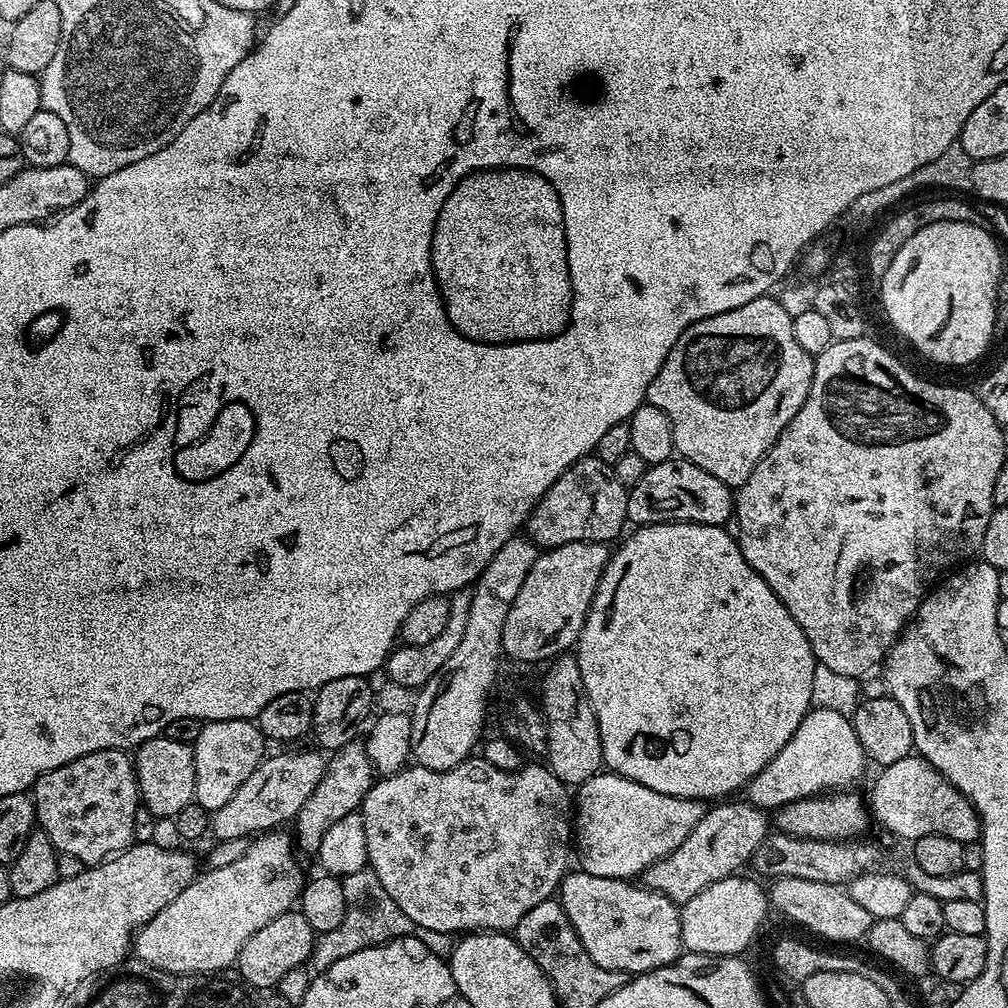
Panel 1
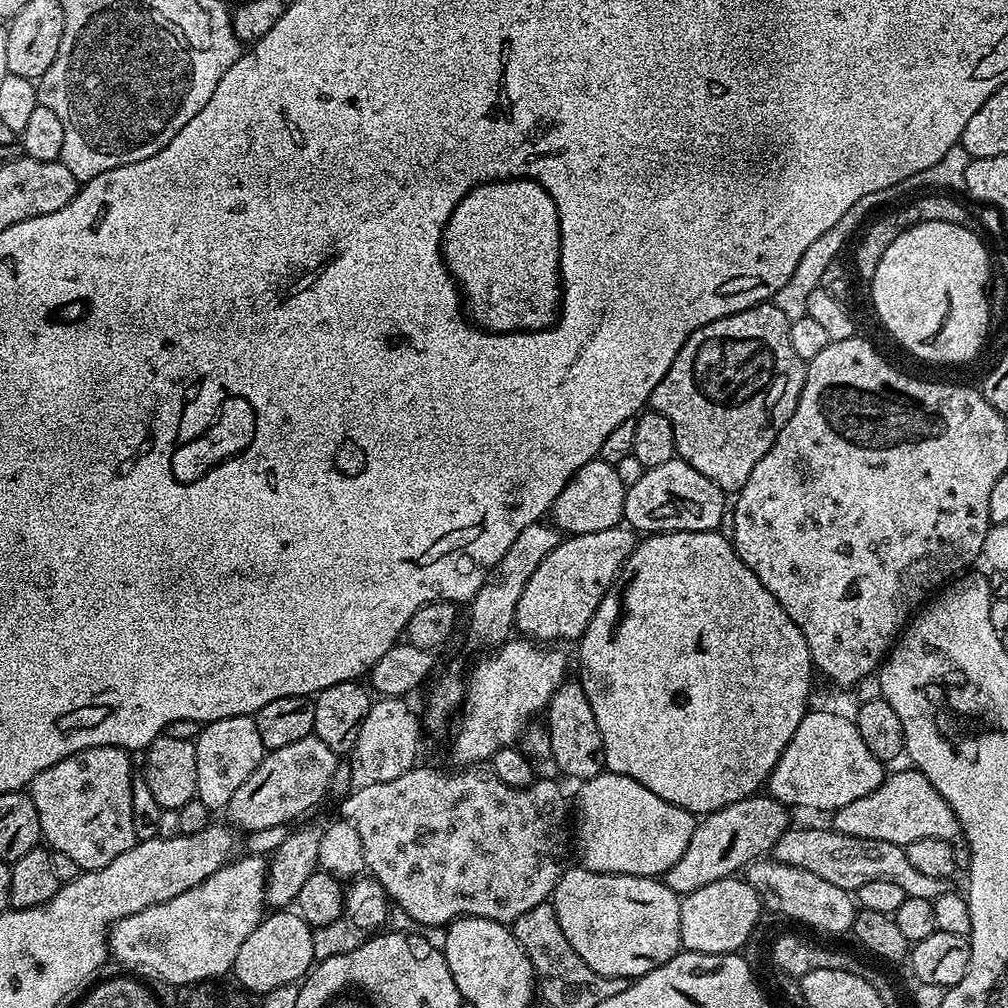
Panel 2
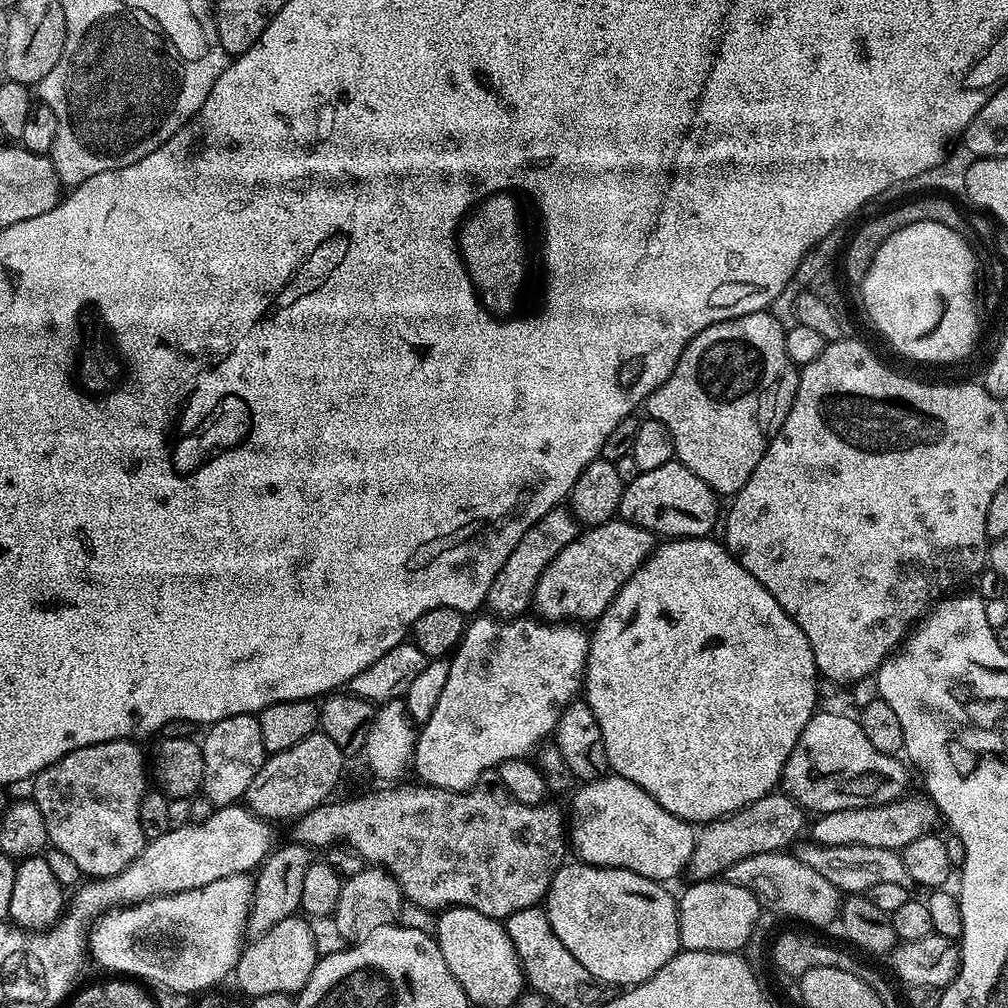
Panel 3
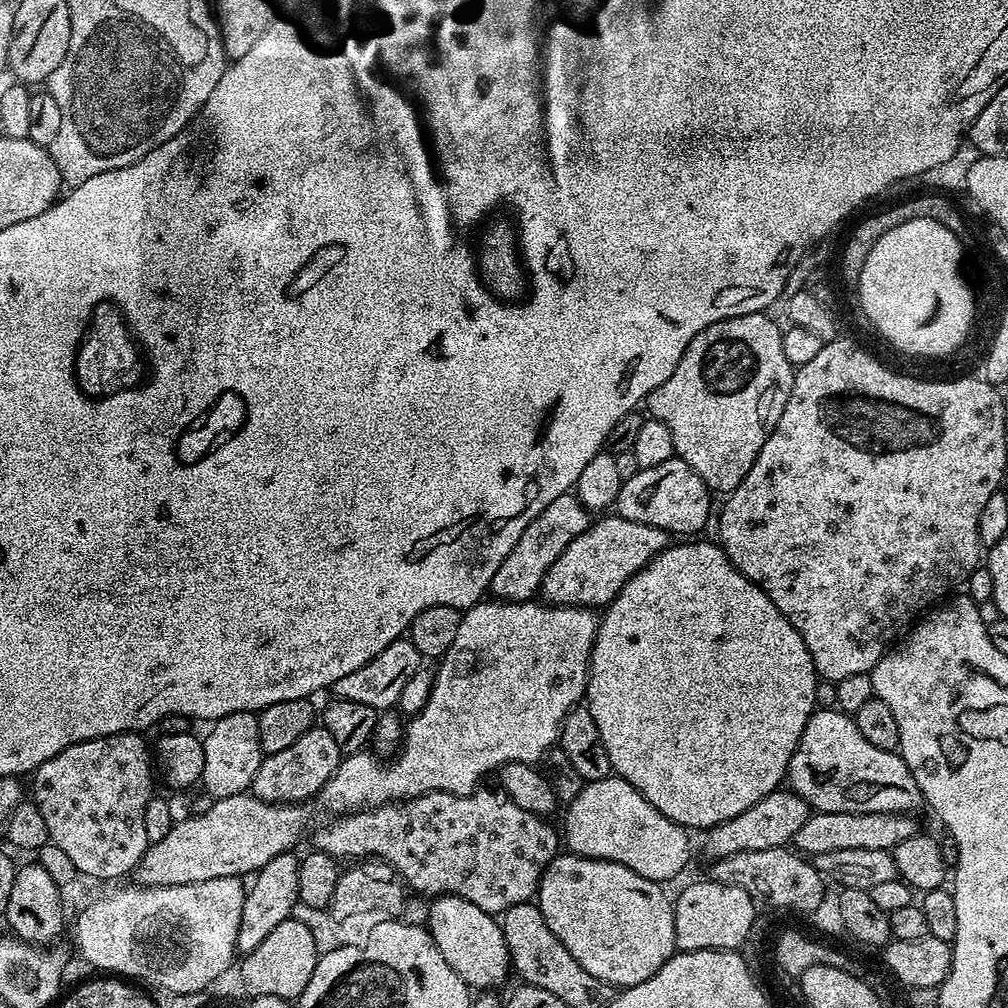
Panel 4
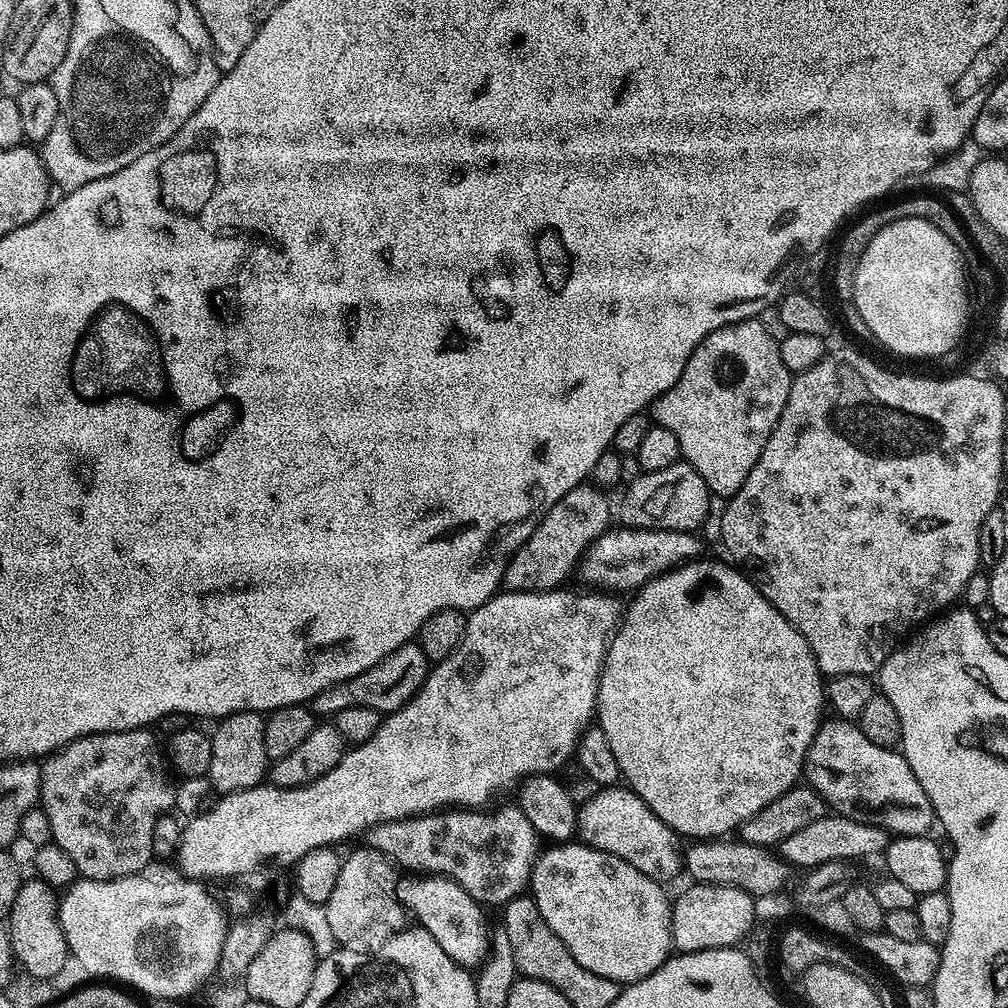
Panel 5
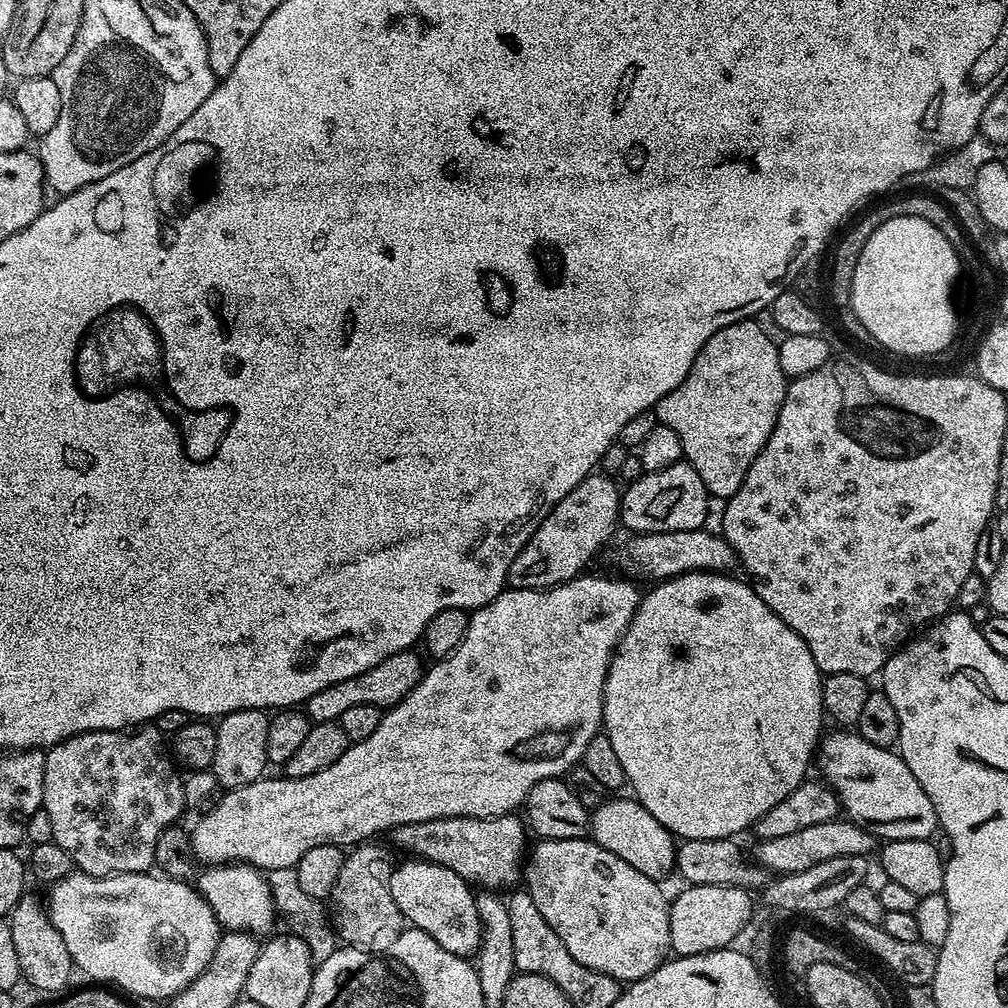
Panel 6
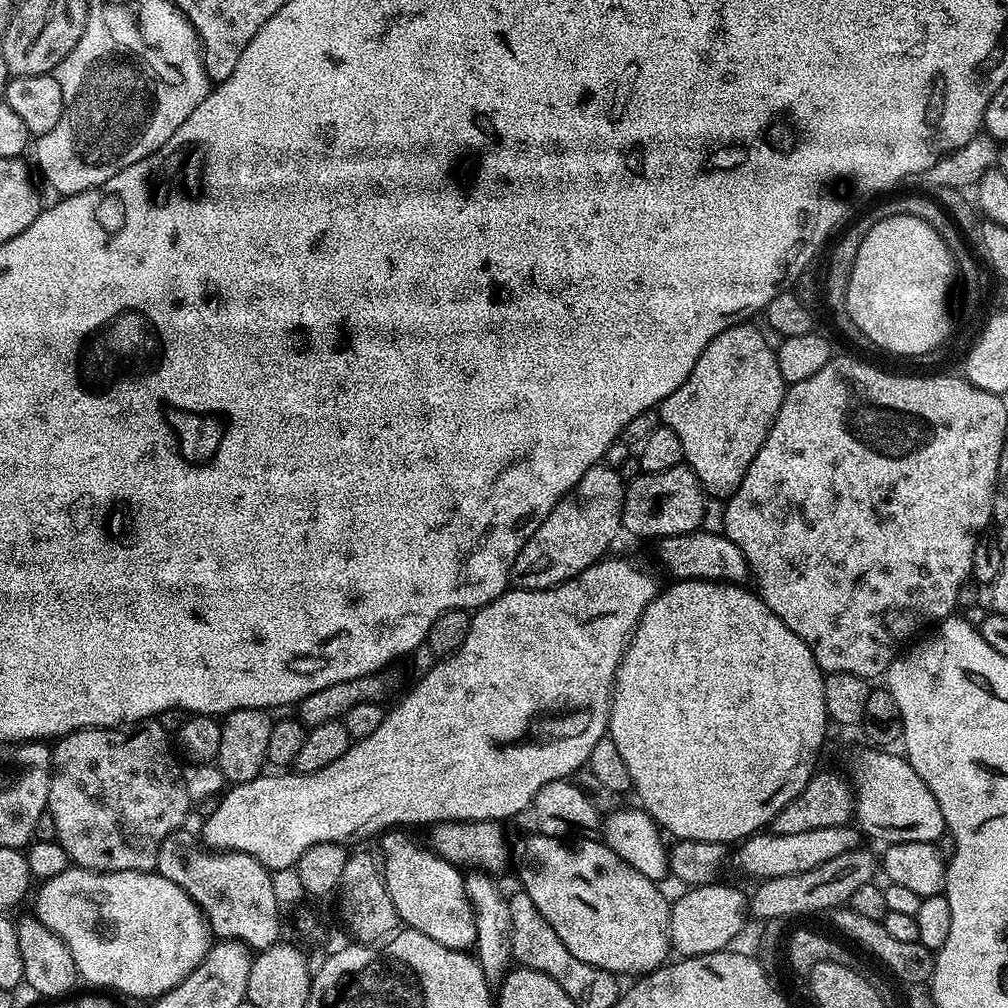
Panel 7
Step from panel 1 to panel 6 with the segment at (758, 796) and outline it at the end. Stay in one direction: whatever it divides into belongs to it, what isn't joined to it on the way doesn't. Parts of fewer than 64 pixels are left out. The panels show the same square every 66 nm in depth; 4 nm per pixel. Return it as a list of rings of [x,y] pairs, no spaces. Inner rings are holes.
[[[836,730],[840,732],[829,731],[821,739],[818,745],[818,764],[820,760],[820,772],[823,783],[833,789],[846,813],[847,819],[853,824],[859,824],[861,828],[872,833],[873,836],[881,841],[890,840],[932,840],[935,832],[938,832],[938,821],[934,802],[918,786],[918,778],[910,774],[910,766],[892,748],[879,748],[866,738],[860,736],[856,730]]]

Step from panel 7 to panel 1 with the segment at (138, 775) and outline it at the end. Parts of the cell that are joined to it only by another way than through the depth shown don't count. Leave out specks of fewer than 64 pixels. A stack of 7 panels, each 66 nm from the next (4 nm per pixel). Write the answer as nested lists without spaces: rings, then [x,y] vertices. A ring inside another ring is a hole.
[[[107,748],[86,754],[74,762],[66,762],[66,766],[58,766],[58,770],[50,770],[38,777],[30,789],[30,795],[36,805],[39,831],[46,833],[57,853],[74,854],[74,858],[82,858],[85,866],[103,864],[117,852],[131,848],[134,843],[134,816],[141,798],[136,786],[134,760],[127,751]]]

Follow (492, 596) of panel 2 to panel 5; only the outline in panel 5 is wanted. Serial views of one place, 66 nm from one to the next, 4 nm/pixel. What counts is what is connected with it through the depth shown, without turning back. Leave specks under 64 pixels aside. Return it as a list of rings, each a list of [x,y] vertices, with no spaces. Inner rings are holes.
[[[582,482],[563,496],[510,558],[504,571],[503,587],[510,592],[550,592],[559,589],[563,585],[560,583],[571,572],[573,575],[589,544],[610,527],[608,500],[603,495],[607,496],[591,483]]]

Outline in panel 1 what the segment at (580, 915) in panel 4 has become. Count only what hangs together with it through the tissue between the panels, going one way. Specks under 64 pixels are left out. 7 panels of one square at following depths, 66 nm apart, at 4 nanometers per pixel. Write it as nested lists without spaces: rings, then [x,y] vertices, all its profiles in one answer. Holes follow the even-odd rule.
[[[572,870],[560,882],[558,899],[564,907],[570,926],[574,926],[582,946],[586,946],[586,954],[590,954],[590,958],[594,958],[594,962],[598,962],[598,966],[606,970],[629,974],[653,972],[672,964],[682,954],[680,908],[673,900],[652,888],[645,888],[631,879],[598,878],[583,870]]]

